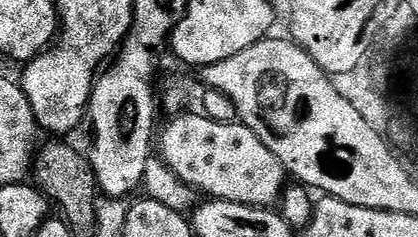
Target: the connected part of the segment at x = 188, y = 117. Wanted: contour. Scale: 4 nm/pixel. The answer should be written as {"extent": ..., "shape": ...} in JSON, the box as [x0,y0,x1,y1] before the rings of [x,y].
{"extent":[157,112,288,207],"shape":[[[182,112],[177,116],[171,117],[166,127],[161,127],[160,137],[157,139],[157,149],[162,149],[160,158],[168,168],[180,178],[182,182],[201,192],[210,198],[223,198],[232,200],[240,204],[249,206],[269,206],[273,207],[281,199],[283,189],[287,185],[288,175],[286,170],[280,164],[276,156],[252,132],[241,122],[213,122],[211,118],[206,117],[201,112],[188,114]]]}

